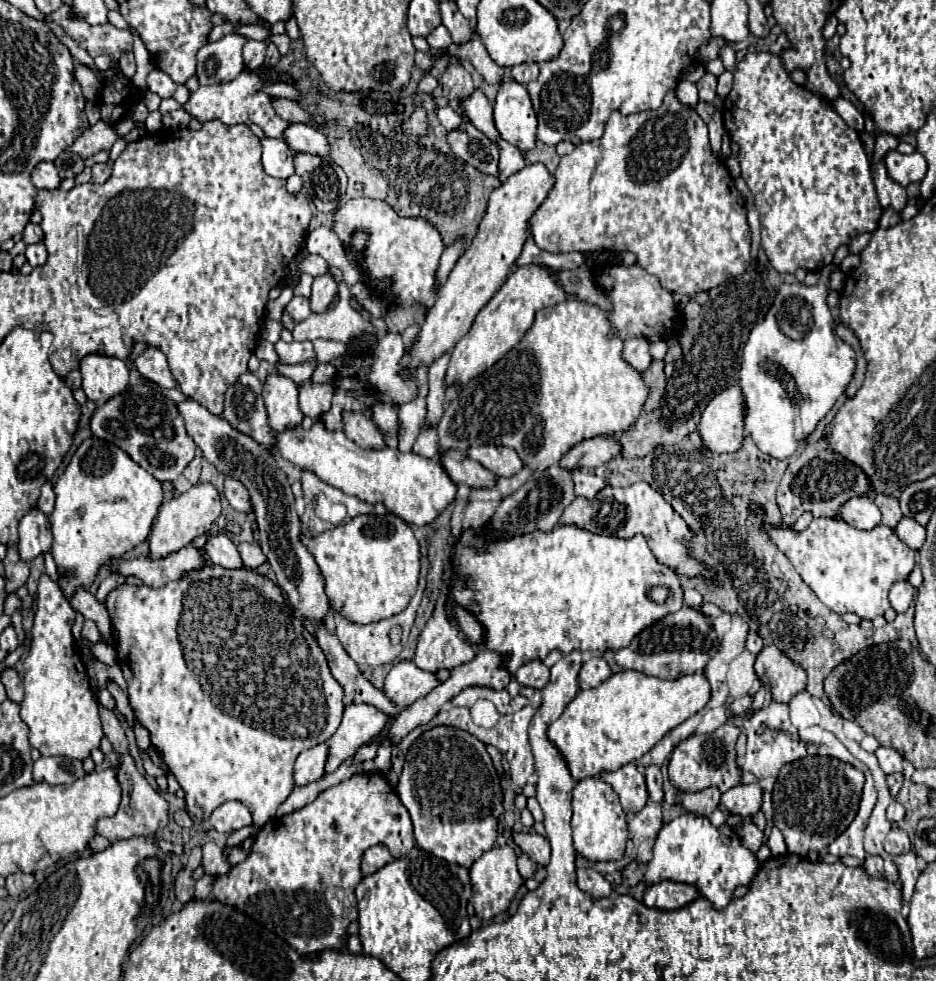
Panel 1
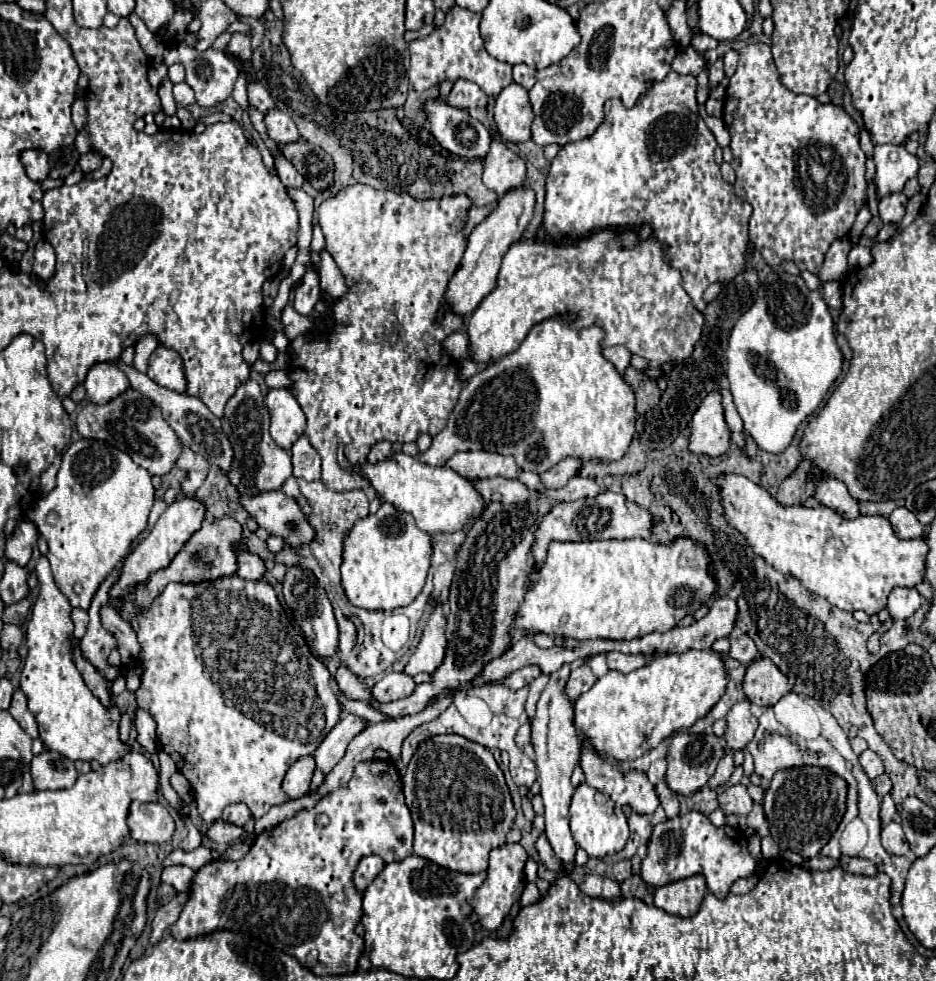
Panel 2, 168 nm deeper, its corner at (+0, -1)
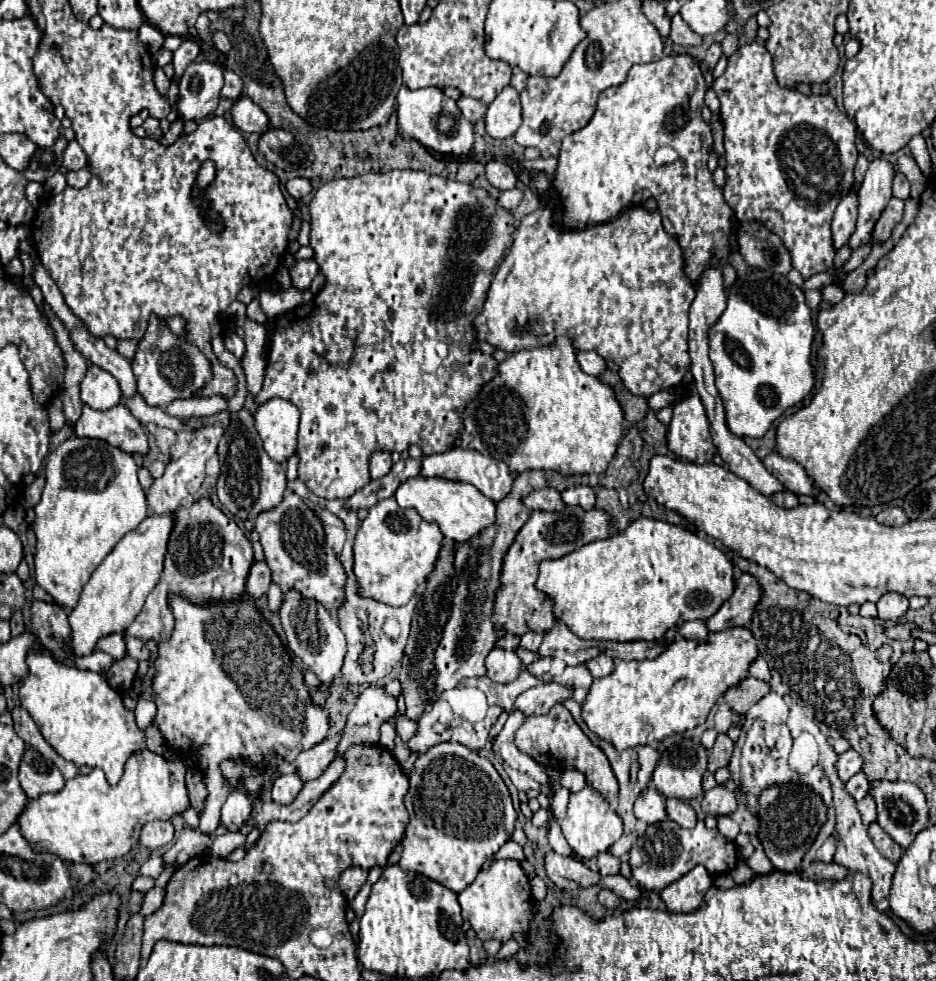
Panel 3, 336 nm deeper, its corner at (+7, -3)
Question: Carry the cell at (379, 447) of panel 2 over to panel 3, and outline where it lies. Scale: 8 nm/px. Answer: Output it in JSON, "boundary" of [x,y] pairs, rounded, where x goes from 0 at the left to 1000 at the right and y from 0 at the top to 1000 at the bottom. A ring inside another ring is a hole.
{"boundary":[[[400,461],[395,467],[395,485],[397,489],[404,489],[406,485],[412,485],[419,477],[417,461]]]}

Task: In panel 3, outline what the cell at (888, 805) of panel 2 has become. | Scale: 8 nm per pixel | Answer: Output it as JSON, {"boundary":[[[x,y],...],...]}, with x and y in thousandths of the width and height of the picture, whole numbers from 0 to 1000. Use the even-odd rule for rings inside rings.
{"boundary":[[[929,811],[921,813],[919,818],[915,818],[915,822],[917,822],[917,828],[919,828],[921,838],[923,838],[925,842],[932,840],[932,838],[936,838],[936,820],[934,820],[934,815],[932,815]]]}

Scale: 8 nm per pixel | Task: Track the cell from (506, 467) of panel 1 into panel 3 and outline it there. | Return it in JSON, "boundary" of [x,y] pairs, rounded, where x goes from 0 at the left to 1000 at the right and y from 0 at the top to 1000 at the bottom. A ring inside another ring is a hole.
{"boundary":[[[481,457],[472,463],[462,463],[462,465],[453,465],[451,467],[451,475],[449,475],[449,485],[453,487],[474,487],[474,489],[485,489],[485,491],[502,491],[504,495],[509,495],[517,506],[521,506],[528,512],[534,512],[543,506],[545,497],[547,497],[547,481],[543,479],[543,475],[534,469],[528,469],[524,465],[517,465],[509,459],[496,459],[496,457]]]}

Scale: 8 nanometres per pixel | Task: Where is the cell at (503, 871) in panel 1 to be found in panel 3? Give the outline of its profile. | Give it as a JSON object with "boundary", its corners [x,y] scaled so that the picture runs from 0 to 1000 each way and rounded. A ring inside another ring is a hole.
{"boundary":[[[528,877],[519,887],[513,887],[509,897],[489,911],[494,924],[494,936],[500,938],[513,958],[534,958],[543,960],[551,956],[556,966],[566,966],[568,934],[573,932],[573,922],[566,909],[564,893],[560,891],[556,879],[551,877]]]}

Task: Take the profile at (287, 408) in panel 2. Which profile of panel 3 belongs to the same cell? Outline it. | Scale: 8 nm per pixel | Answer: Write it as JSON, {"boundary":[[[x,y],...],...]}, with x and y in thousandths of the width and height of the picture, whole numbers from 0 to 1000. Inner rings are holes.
{"boundary":[[[286,408],[271,422],[274,440],[282,451],[282,459],[295,471],[306,471],[316,461],[321,420],[308,408]]]}

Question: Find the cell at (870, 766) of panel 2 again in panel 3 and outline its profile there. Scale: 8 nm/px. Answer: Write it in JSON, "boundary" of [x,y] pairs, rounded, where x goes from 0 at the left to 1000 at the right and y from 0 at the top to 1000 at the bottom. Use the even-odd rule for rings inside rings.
{"boundary":[[[904,765],[902,769],[895,771],[895,777],[893,777],[893,787],[897,791],[897,795],[908,795],[915,787],[921,785],[921,773],[917,767],[912,765]]]}

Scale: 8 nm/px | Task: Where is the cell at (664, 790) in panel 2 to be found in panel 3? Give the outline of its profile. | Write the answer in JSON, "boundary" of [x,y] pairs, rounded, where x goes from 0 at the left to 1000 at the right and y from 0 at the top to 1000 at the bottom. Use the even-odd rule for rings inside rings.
{"boundary":[[[714,813],[712,828],[714,828],[714,834],[726,840],[729,844],[741,844],[746,838],[741,824],[735,818],[729,818],[724,813]]]}

